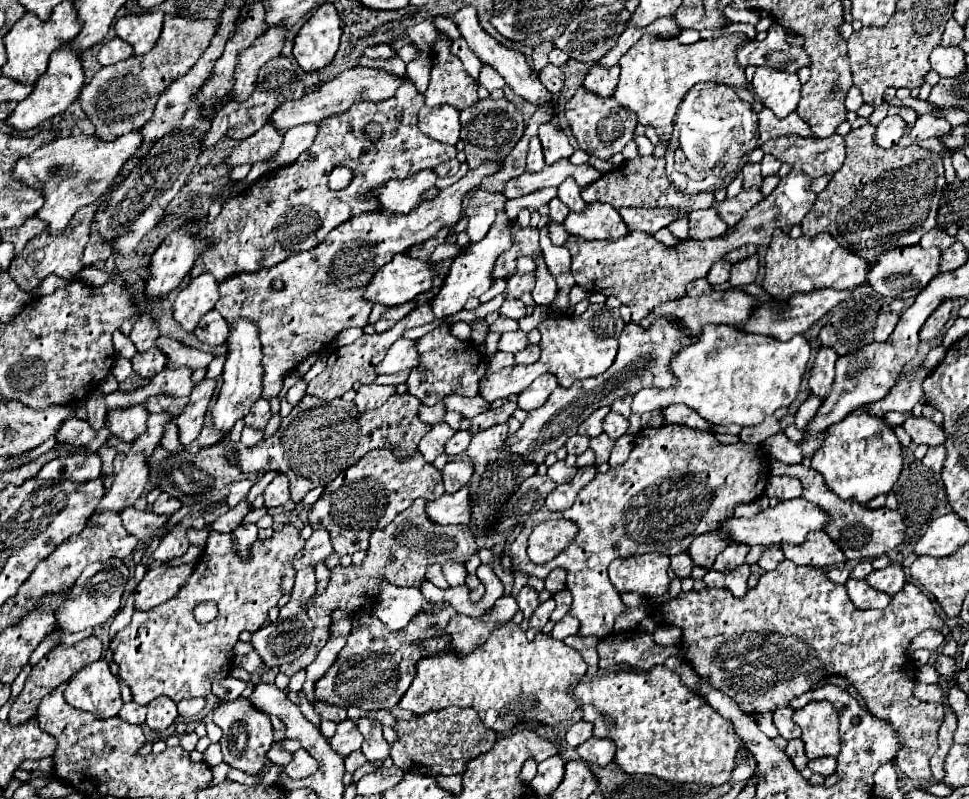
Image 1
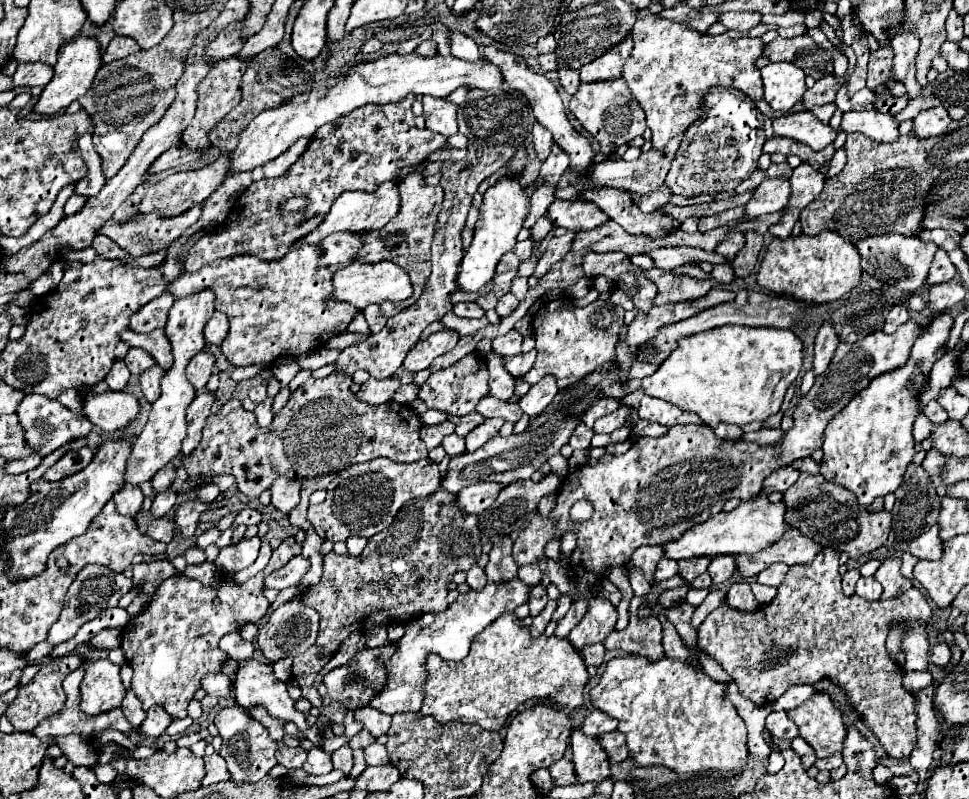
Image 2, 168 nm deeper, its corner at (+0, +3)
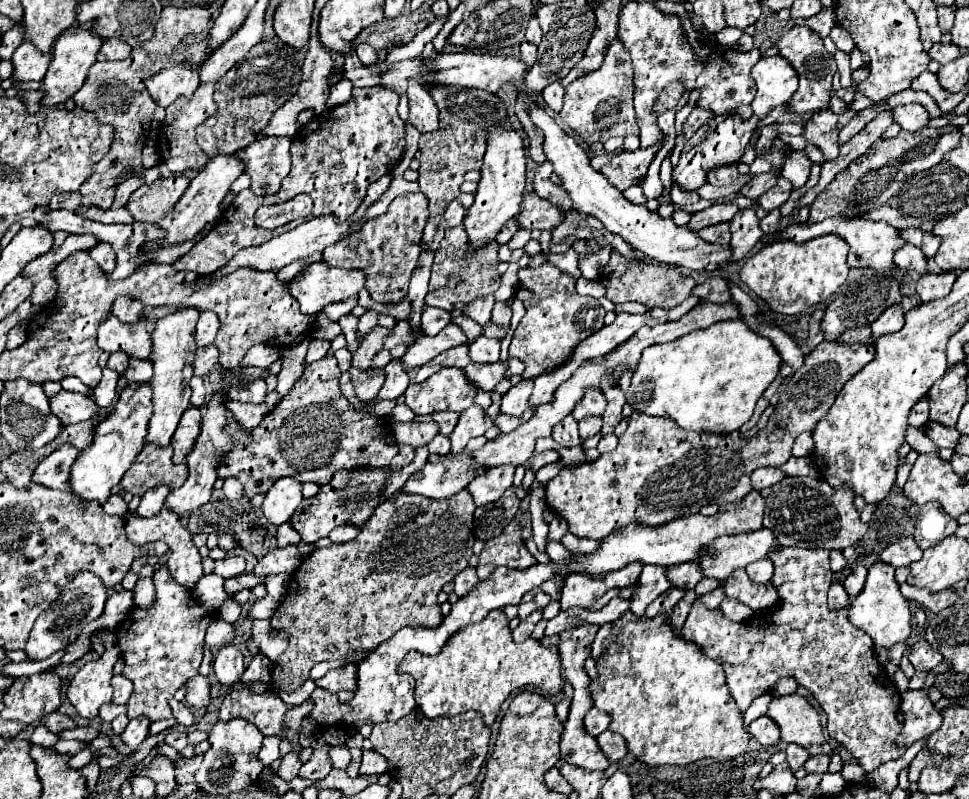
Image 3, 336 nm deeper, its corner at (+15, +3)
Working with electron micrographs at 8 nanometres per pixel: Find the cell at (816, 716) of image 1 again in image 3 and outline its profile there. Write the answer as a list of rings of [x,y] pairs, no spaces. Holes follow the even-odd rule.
[[[798,692],[780,698],[774,696],[766,714],[780,726],[784,742],[794,742],[806,748],[810,756],[826,754],[832,760],[840,756],[822,734],[820,714]]]

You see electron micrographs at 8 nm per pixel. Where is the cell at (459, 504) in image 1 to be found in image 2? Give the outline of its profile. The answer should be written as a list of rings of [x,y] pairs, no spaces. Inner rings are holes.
[[[477,482],[473,486],[463,488],[457,494],[455,504],[467,512],[467,514],[481,514],[483,510],[491,508],[495,498],[499,496],[499,492],[503,490],[503,484],[497,482]]]

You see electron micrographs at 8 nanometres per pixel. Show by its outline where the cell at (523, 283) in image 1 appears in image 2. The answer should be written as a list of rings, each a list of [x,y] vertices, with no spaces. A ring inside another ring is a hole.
[[[569,230],[565,236],[553,238],[553,240],[549,242],[545,254],[541,256],[541,260],[539,260],[537,268],[535,268],[535,276],[537,276],[537,278],[545,276],[545,274],[553,268],[553,264],[557,264],[559,260],[565,258],[565,254],[571,250],[571,244],[573,244],[575,236],[577,236],[577,232],[575,232],[575,230]]]

